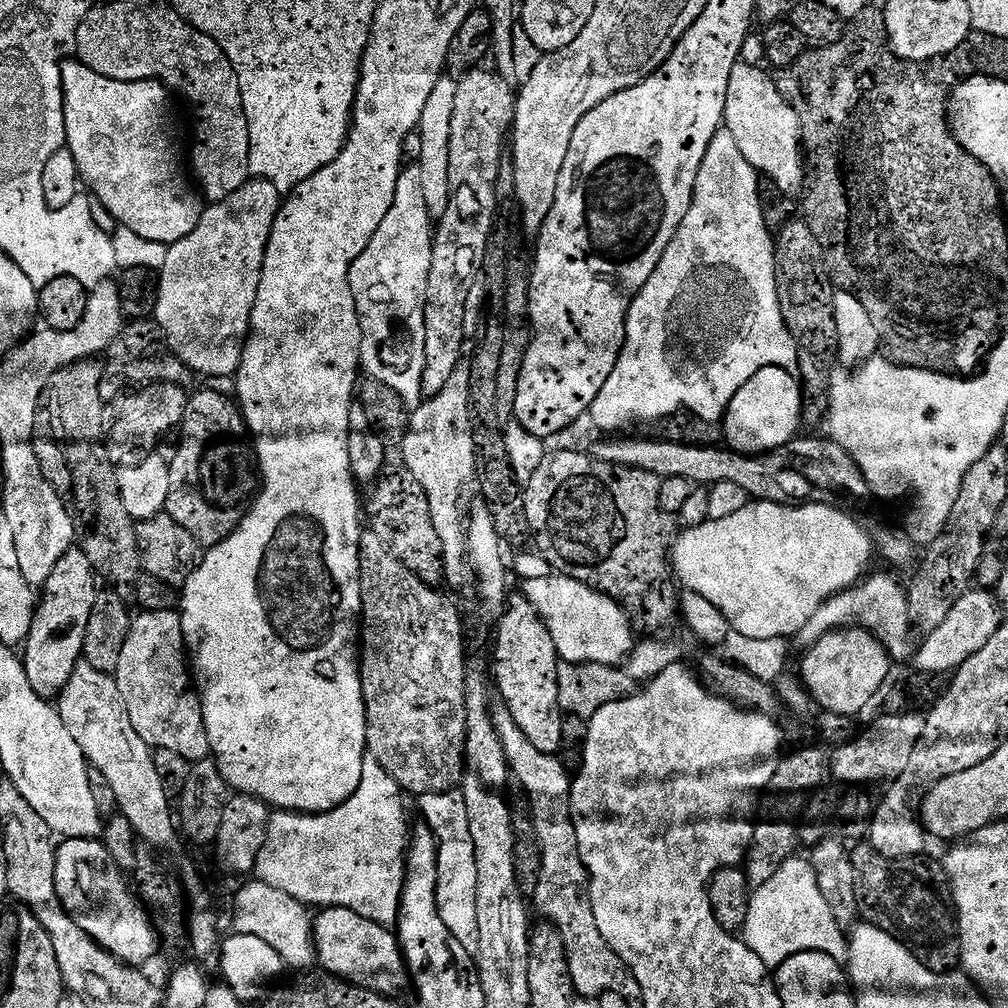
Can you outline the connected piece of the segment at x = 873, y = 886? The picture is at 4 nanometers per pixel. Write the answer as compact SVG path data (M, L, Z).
M867 842L857 843L853 848L850 855L859 919L893 936L923 968L951 973L960 964L960 937L958 917L949 897L945 893L943 896L939 886L912 865L915 863L878 858Z

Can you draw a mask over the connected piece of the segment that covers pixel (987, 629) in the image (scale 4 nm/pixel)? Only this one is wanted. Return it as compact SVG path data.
M970 590L965 596L958 598L950 614L946 614L946 620L942 622L942 626L927 633L925 640L928 641L921 648L919 645L915 649L914 664L917 664L915 667L919 671L933 674L955 673L956 669L963 666L971 656L978 654L978 650L986 646L986 642L990 642L990 638L1000 625L1002 608L991 591L988 591L989 593L976 591Z

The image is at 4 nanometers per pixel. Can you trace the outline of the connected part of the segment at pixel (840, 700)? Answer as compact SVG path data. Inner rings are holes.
M846 628L826 634L803 655L799 675L809 697L817 700L824 712L859 717L859 712L867 709L876 699L876 692L890 675L888 651L860 628Z

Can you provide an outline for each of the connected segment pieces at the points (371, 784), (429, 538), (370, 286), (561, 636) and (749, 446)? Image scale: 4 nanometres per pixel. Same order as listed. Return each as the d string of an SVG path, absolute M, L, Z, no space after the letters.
M365 755L362 782L351 798L346 802L342 802L342 806L338 806L329 812L315 814L276 810L269 815L268 833L264 837L264 845L256 859L255 879L261 880L266 886L274 886L274 890L282 890L282 894L290 894L290 898L294 898L305 906L317 904L315 907L320 910L325 908L345 908L346 910L354 910L354 914L358 914L367 920L372 920L376 924L395 925L400 918L400 896L404 892L404 873L406 871L405 865L402 863L402 844L400 848L400 796L402 797L402 789L396 785L394 778L390 778L390 774L386 774L386 770L382 770L382 766L373 756Z
M407 474L387 476L377 479L371 485L368 500L366 496L366 512L372 515L370 530L382 538L390 554L394 554L394 558L398 558L398 562L402 562L402 566L413 572L425 586L439 585L436 583L444 580L444 555L422 486Z
M405 167L398 178L392 205L382 218L382 226L378 226L374 238L370 238L366 250L358 254L348 271L348 285L367 335L369 332L376 336L391 324L414 330L422 328L434 235L434 220L428 216L430 209L422 194L417 169Z
M559 574L549 575L546 580L525 580L522 587L522 595L532 604L546 630L550 630L557 657L563 663L619 665L627 661L634 647L634 625L616 601Z
M763 368L734 394L722 421L722 436L727 447L745 454L773 452L797 435L802 420L802 384L787 368Z

